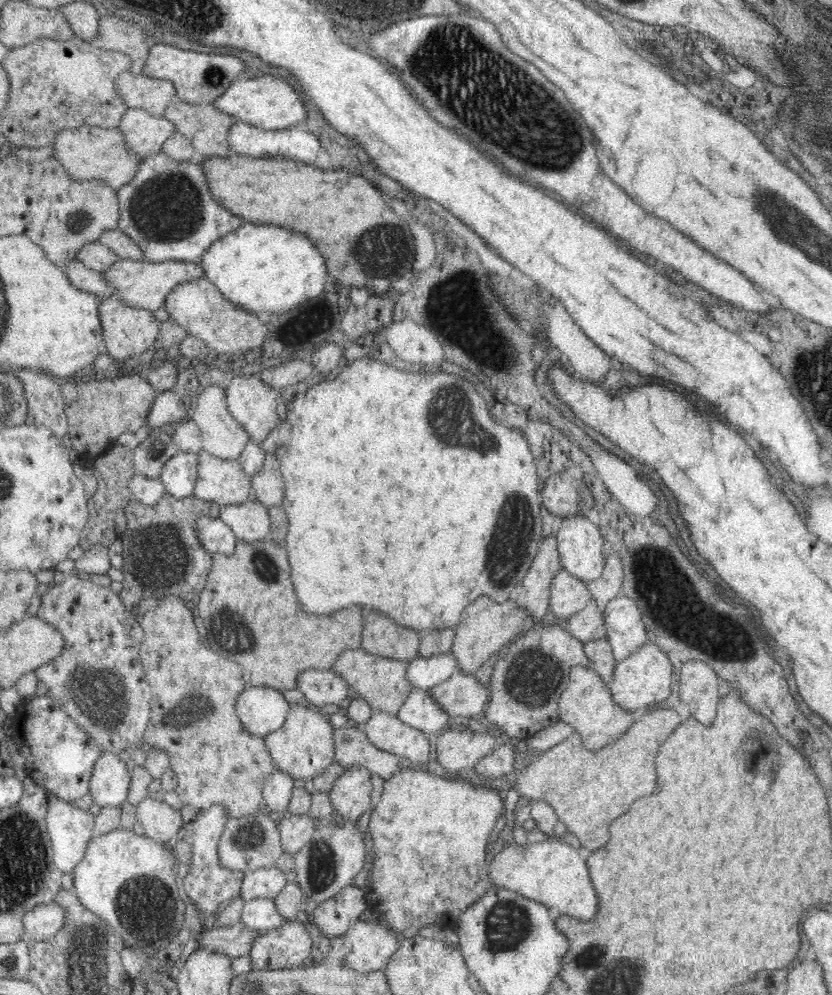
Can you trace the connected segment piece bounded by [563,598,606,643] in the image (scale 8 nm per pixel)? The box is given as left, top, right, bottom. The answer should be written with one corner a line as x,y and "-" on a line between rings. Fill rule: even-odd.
592,598
588,601
586,608
565,620
563,625
572,636
580,639
582,643
587,643
594,639
606,638
602,616
603,611
598,608
598,603

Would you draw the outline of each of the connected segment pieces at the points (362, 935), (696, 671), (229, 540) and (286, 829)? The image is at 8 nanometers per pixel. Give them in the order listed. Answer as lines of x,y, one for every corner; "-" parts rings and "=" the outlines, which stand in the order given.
356,920
343,938
344,960
349,968
360,973
384,970
399,941
399,937
382,920
=
692,659
681,667
680,699
698,722
712,724
716,719
720,692
719,677
707,662
=
199,517
196,527
200,543
210,554
231,555
234,552
238,538
220,517
=
284,815
277,818
282,846
294,854
311,842
312,836
323,824
310,816

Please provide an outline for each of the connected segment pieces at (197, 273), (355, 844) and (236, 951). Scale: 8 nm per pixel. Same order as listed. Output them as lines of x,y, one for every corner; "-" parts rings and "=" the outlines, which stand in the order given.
120,259
108,271
102,273
108,285
112,285
116,292
114,295
120,298
122,303
140,307
147,311
154,311
164,305
166,296
172,292
175,286
188,280
203,278
203,270
198,262
166,261
152,263
148,261
134,261
133,259
=
345,821
335,832
336,834
330,838
330,848
334,852
336,878
324,892
312,895
317,903
332,898
345,886
353,884
354,877
358,876
358,872
364,866
366,845
362,841
364,836
358,829
357,822
=
241,920
227,927
198,930
198,949
226,954
232,958
246,956
258,933
260,932
250,929

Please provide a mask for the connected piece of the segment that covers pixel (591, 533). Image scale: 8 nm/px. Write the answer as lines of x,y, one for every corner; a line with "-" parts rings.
584,513
565,517
556,533
561,568
585,583
602,576
607,557
600,551
603,546
600,529
596,524
589,523

